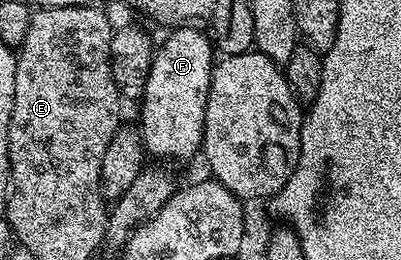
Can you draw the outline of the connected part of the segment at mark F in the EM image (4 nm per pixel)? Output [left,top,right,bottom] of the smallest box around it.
[138,26,214,160]

